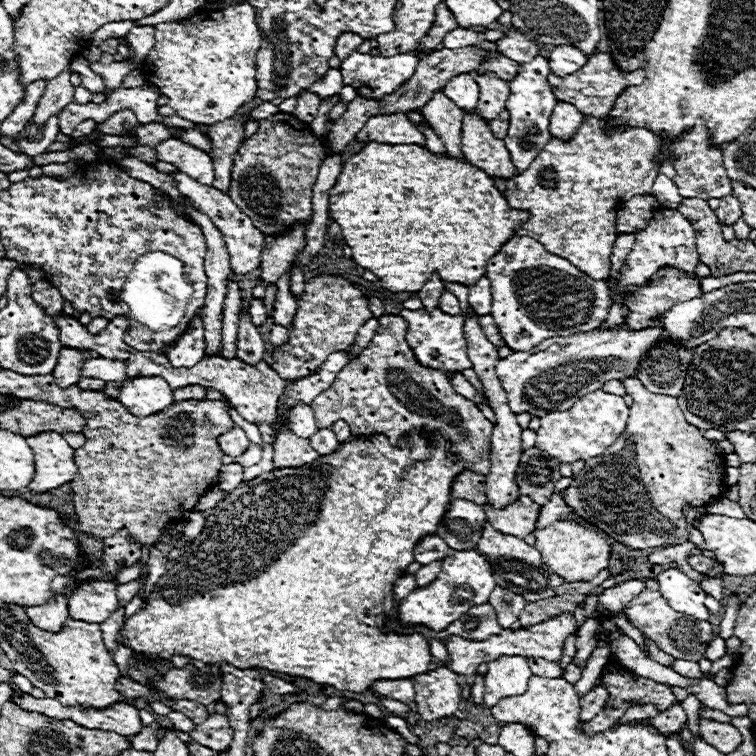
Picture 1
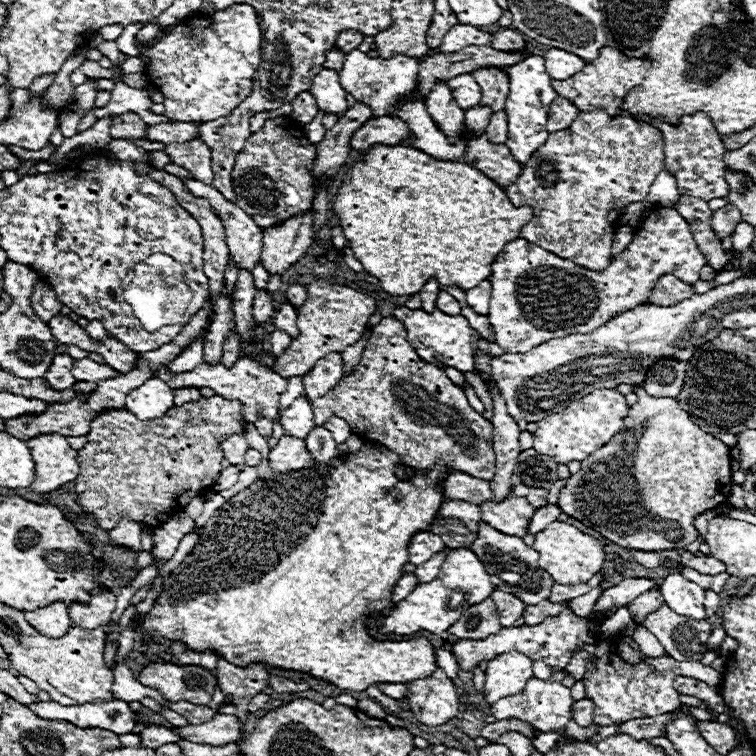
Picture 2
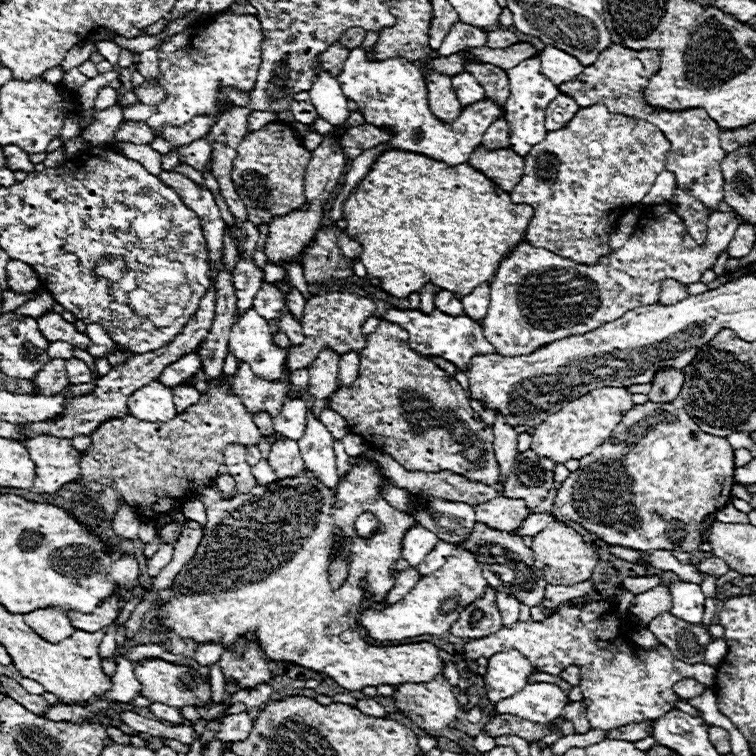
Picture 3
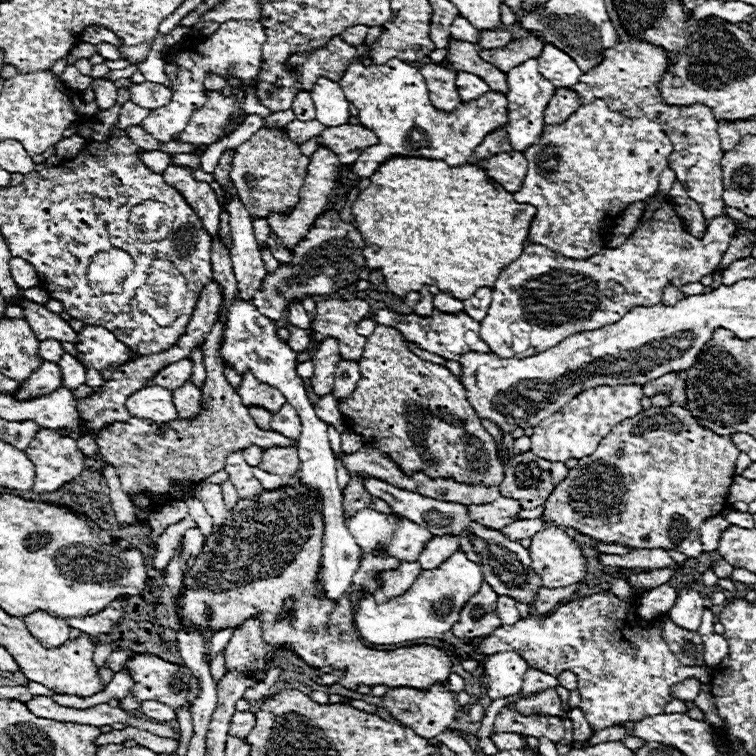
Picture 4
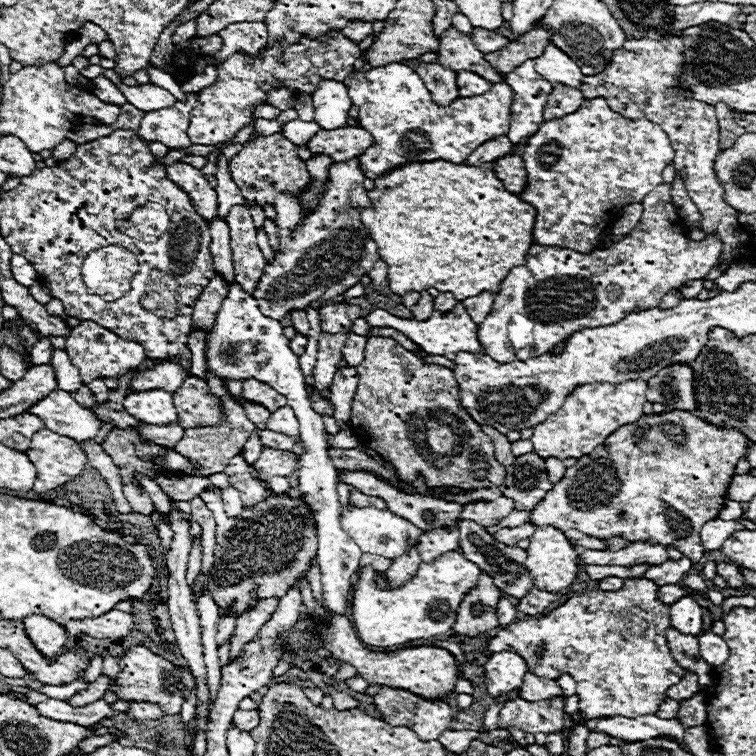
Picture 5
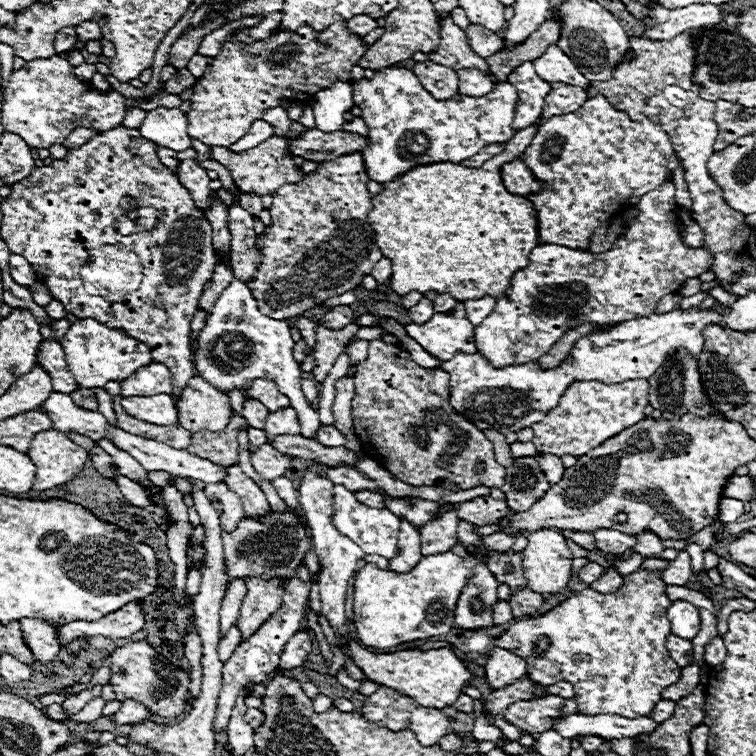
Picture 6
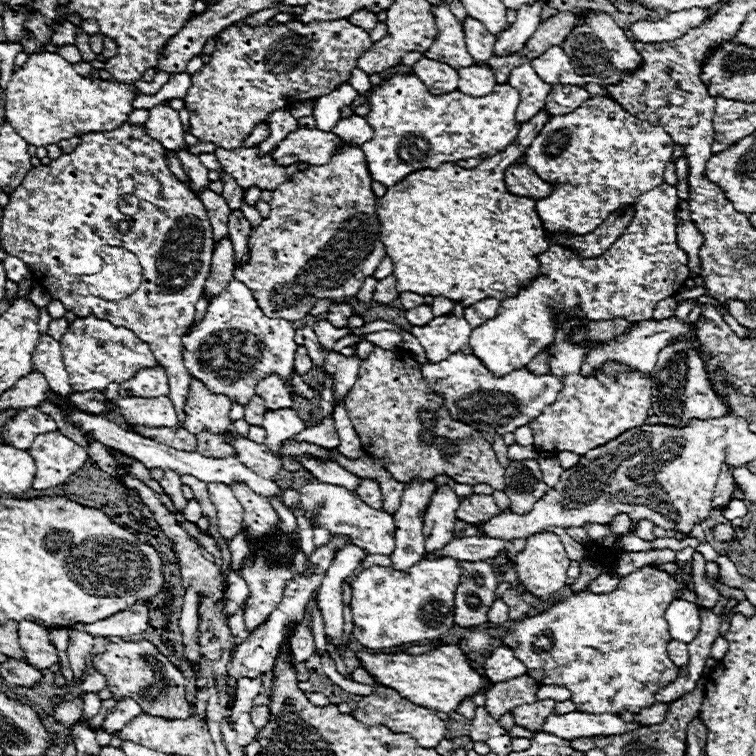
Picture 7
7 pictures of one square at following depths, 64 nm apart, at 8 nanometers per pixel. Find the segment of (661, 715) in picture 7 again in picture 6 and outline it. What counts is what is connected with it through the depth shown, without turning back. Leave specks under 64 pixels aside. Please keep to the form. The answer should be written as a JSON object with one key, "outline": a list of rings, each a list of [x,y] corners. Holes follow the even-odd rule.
{"outline":[[[660,700],[658,708],[654,708],[654,714],[650,714],[650,716],[654,716],[654,720],[658,720],[658,722],[664,722],[674,716],[674,708],[676,708],[676,702]]]}

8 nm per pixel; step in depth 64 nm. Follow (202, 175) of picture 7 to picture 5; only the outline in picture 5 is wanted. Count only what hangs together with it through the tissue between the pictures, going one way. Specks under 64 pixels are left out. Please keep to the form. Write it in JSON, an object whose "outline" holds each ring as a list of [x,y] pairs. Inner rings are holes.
{"outline":[[[176,162],[174,166],[166,168],[166,176],[174,180],[174,184],[178,184],[178,188],[182,188],[190,196],[196,212],[200,212],[200,216],[206,222],[212,222],[218,216],[216,190],[208,184],[208,180],[202,176],[200,170]]]}

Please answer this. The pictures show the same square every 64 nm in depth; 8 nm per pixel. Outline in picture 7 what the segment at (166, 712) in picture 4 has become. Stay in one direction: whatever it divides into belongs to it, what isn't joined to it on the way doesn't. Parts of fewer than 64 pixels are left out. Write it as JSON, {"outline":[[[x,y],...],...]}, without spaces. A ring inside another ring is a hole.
{"outline":[[[124,698],[118,702],[118,706],[106,714],[104,718],[104,730],[114,734],[118,730],[122,730],[130,720],[134,720],[134,716],[140,716],[142,714],[142,708],[140,704],[136,704],[134,700],[130,698]]]}

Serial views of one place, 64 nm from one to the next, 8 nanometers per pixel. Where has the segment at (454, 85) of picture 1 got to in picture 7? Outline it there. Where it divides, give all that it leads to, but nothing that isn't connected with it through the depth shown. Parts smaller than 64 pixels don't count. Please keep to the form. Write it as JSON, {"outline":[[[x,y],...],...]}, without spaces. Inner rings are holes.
{"outline":[[[482,64],[482,66],[470,66],[470,68],[460,68],[458,76],[460,76],[458,90],[462,94],[486,96],[496,86],[494,72],[486,64]]]}

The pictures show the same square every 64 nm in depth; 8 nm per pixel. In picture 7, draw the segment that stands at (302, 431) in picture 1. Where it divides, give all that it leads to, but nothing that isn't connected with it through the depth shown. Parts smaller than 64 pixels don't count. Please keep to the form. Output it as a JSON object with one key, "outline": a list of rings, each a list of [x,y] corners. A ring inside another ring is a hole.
{"outline":[[[280,408],[274,412],[266,412],[262,428],[266,428],[266,446],[272,452],[278,452],[278,444],[286,438],[300,434],[304,430],[304,422],[292,408]]]}

